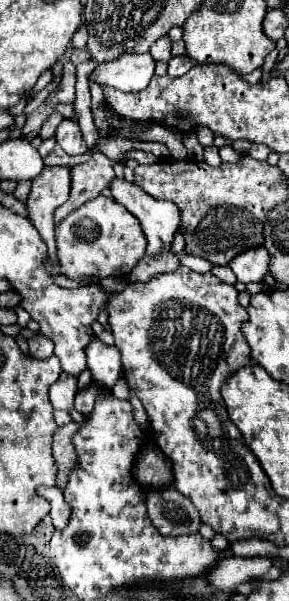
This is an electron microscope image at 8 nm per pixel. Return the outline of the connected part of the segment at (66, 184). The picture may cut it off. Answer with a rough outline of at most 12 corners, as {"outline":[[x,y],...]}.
{"outline":[[65,166],[43,168],[27,200],[29,218],[56,265],[53,210],[71,190]]}

